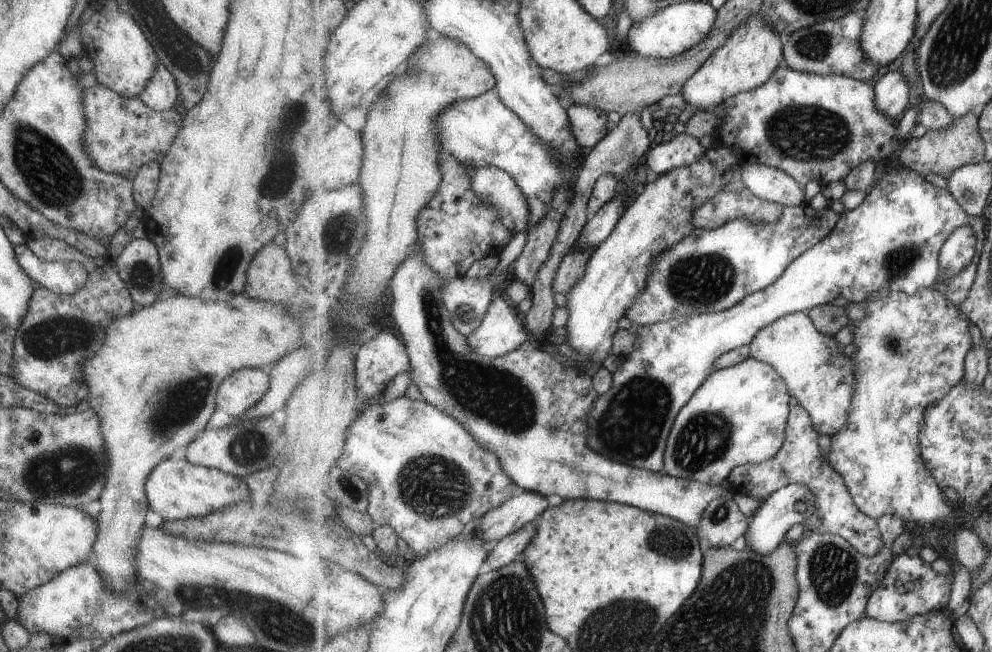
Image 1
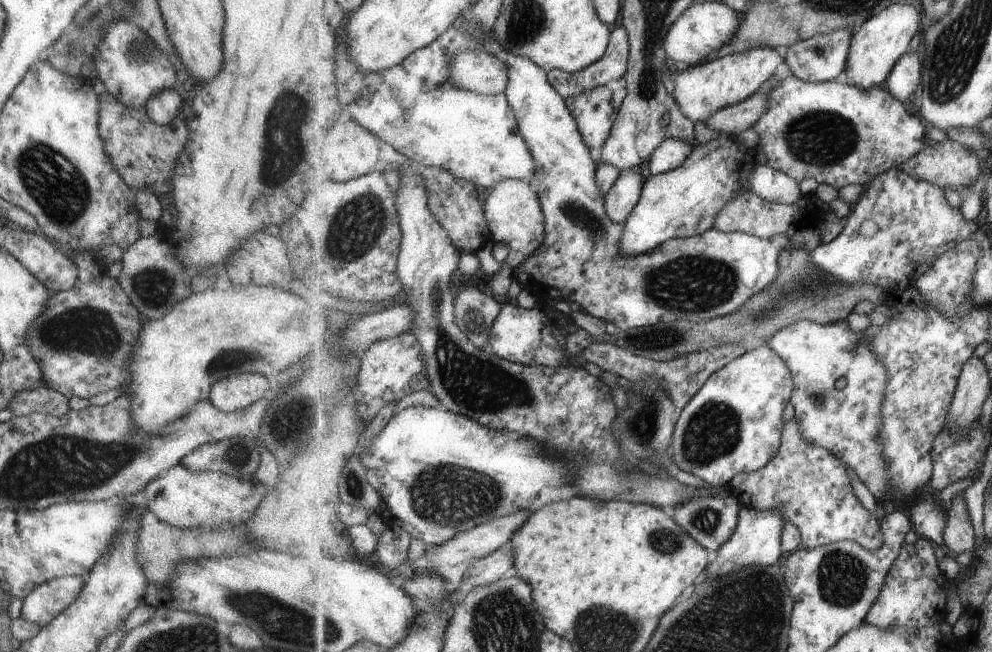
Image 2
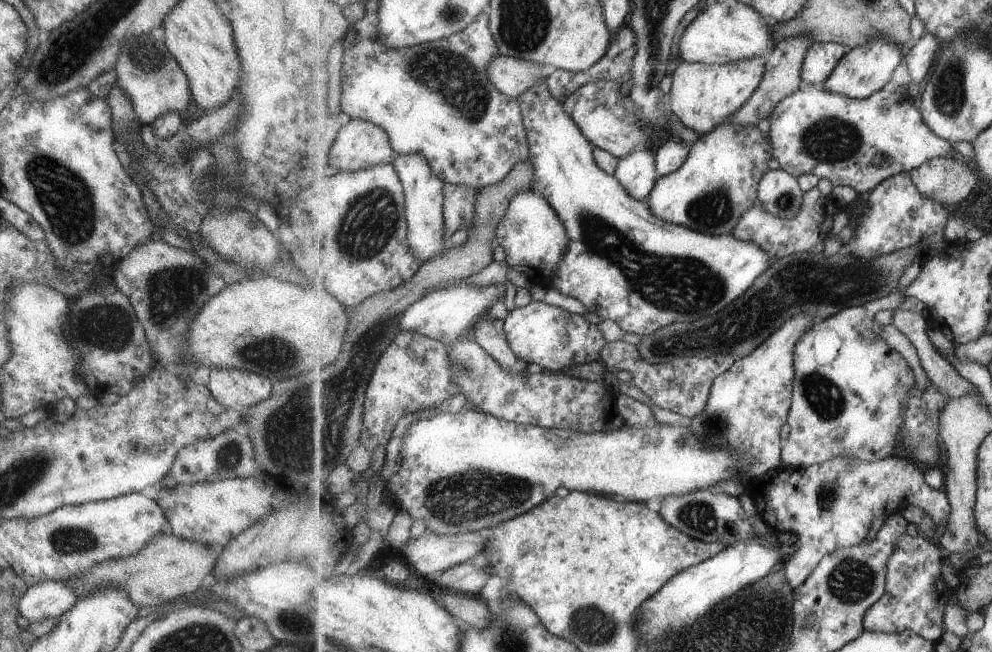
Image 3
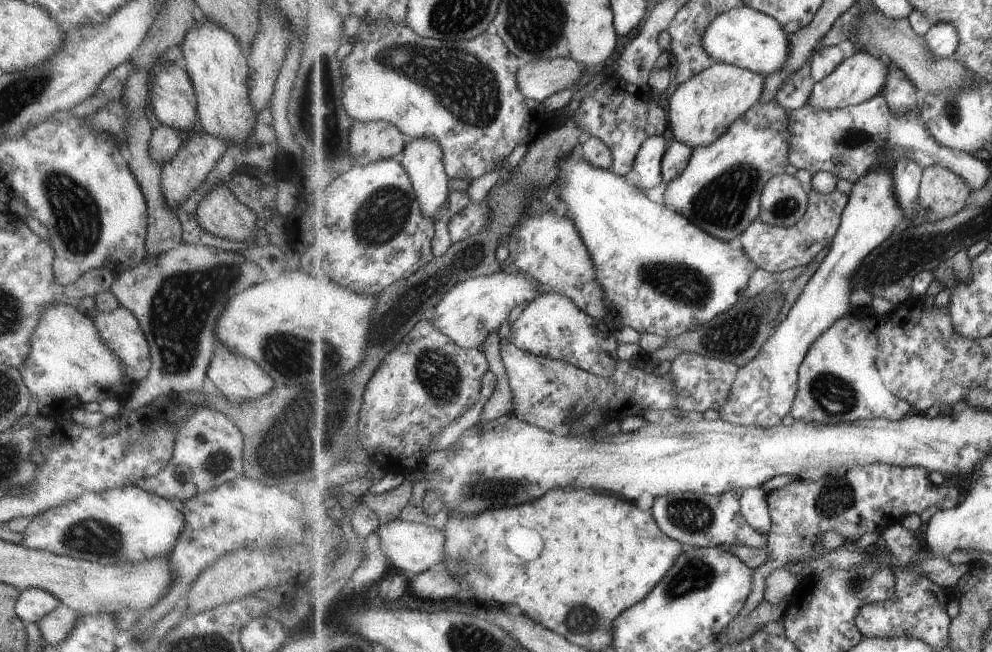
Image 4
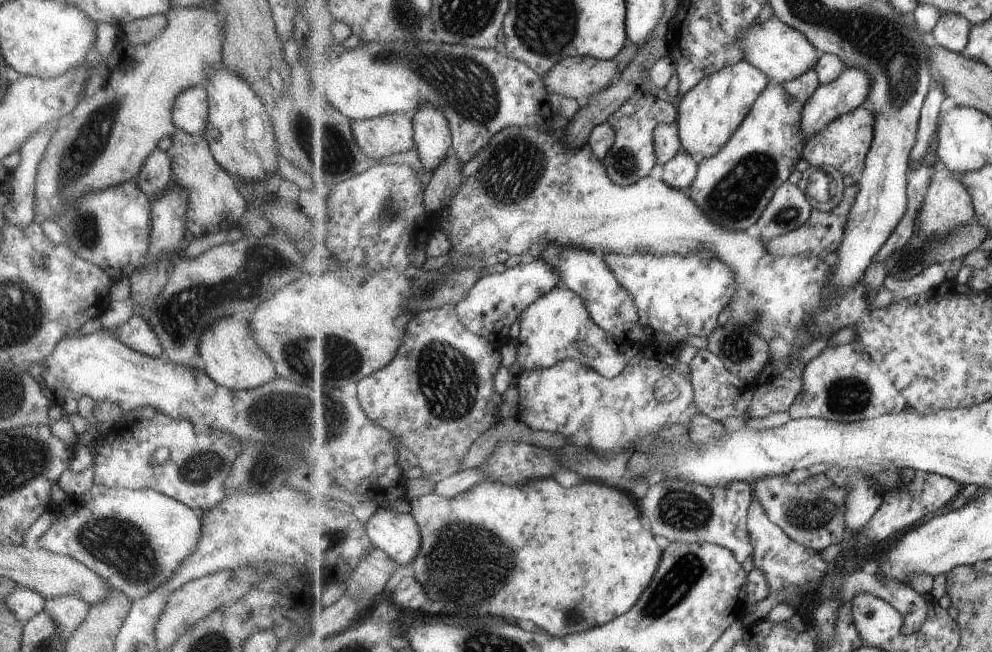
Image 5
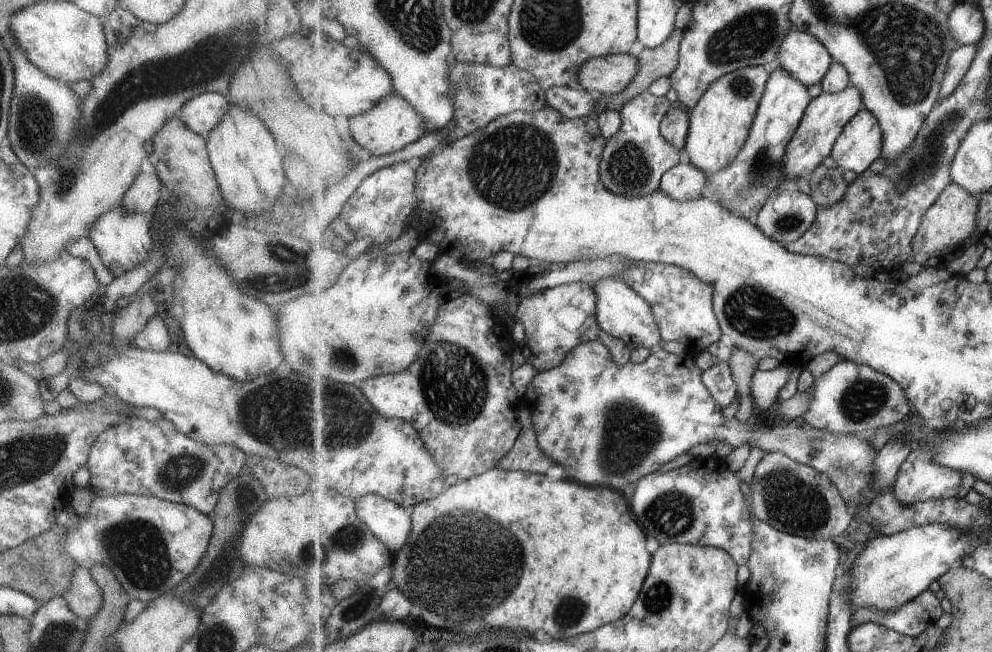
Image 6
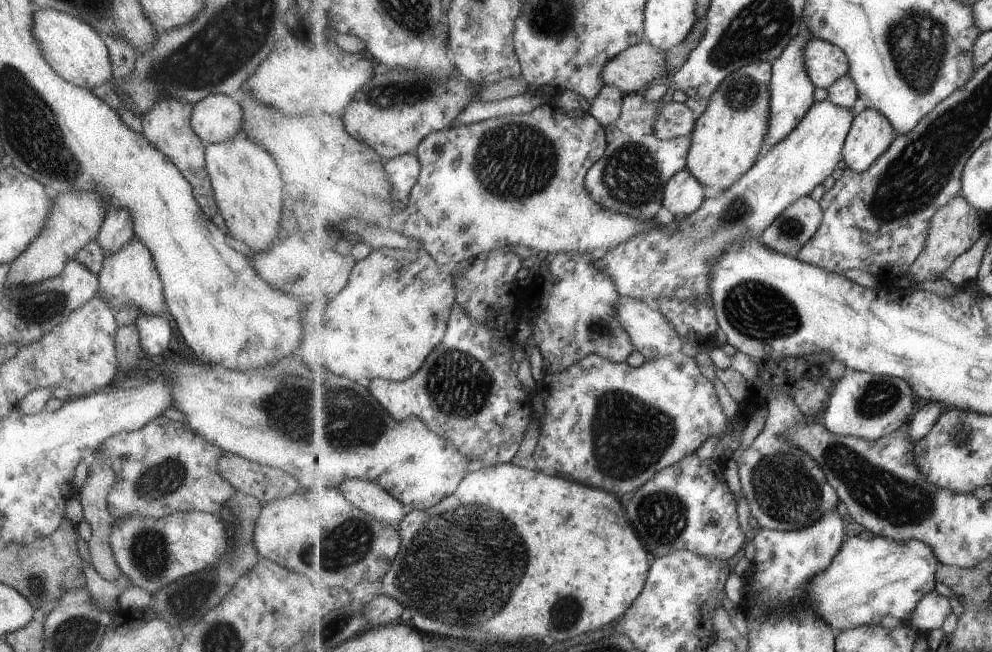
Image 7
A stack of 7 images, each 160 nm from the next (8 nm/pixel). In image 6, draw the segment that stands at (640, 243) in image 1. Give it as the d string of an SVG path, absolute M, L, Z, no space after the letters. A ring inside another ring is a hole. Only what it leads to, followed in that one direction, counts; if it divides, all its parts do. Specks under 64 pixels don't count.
M779 66L770 73L766 93L760 102L745 146L729 166L718 173L708 174L709 182L721 192L723 206L739 216L747 217L757 206L762 205L763 208L770 196L781 189L786 150L812 100L808 86L784 68Z

